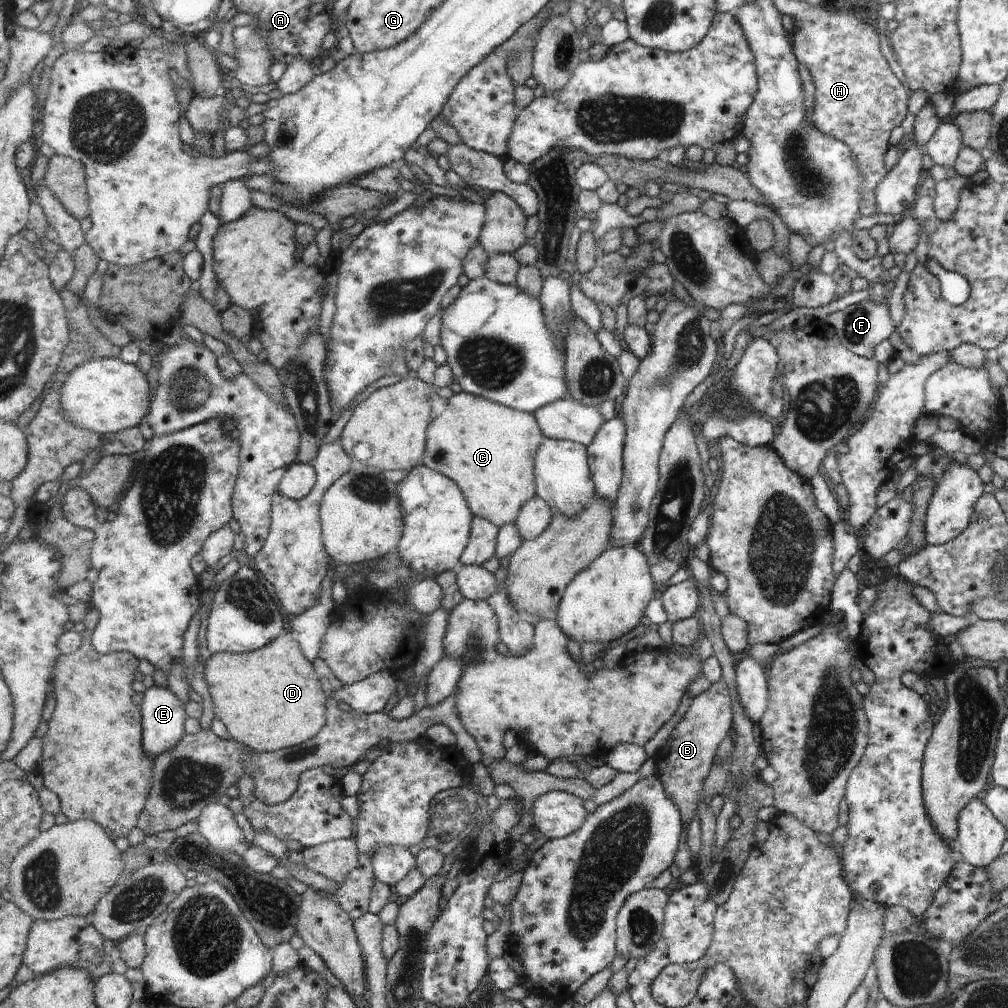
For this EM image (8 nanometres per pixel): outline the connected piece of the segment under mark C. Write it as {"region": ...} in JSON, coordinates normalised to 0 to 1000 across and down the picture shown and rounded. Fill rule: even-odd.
{"region":[[[451,390],[442,406],[424,426],[423,451],[418,460],[447,473],[462,492],[471,513],[480,514],[495,524],[508,521],[518,504],[533,492],[532,451],[542,433],[530,410],[505,405],[467,390]]]}

